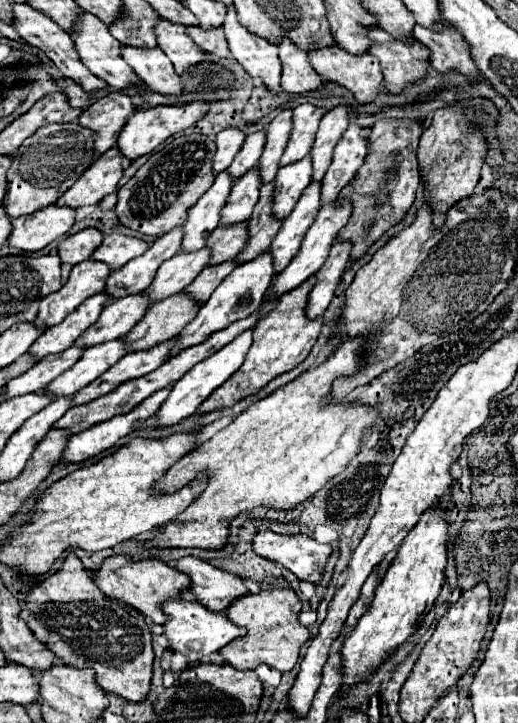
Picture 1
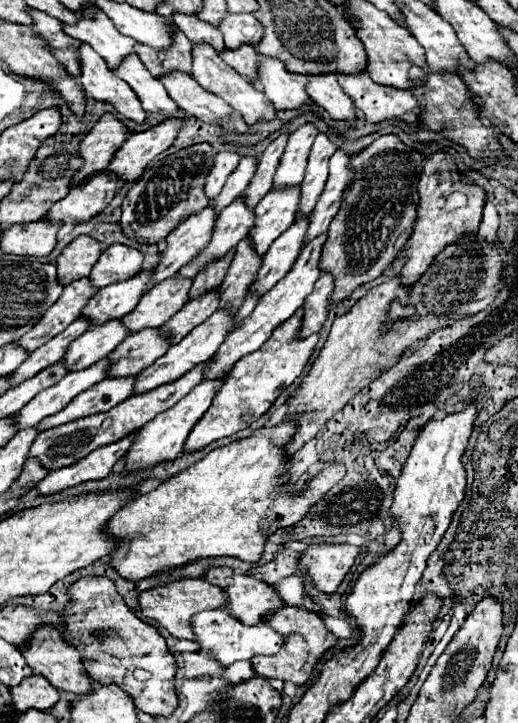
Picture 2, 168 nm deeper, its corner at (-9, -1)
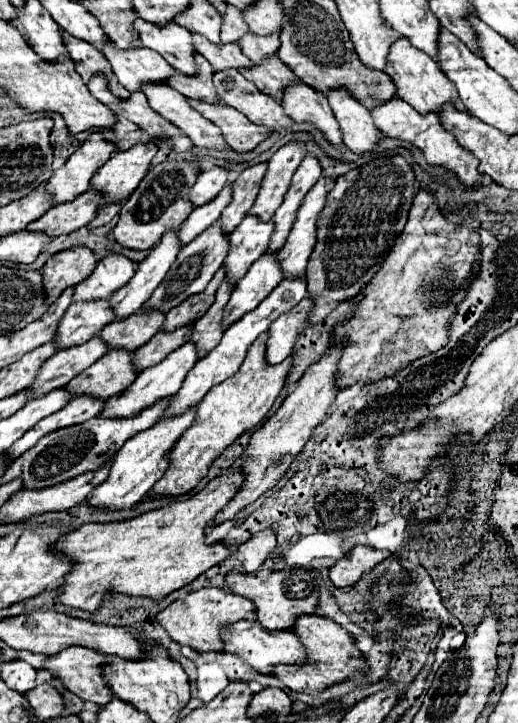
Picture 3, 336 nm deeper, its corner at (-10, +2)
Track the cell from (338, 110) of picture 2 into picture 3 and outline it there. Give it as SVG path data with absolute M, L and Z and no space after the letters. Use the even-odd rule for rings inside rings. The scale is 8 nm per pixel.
M346 89L330 91L328 101L342 127L344 145L352 153L370 153L380 145L384 135L380 133L380 129L376 129L370 111L362 103L358 103Z

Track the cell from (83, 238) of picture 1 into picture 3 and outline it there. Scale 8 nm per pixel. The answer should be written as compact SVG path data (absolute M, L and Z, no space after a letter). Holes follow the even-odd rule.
M76 247L52 255L48 263L42 267L46 303L56 301L56 297L60 297L64 289L74 287L80 281L86 281L92 275L94 267L96 259L92 251L86 247Z

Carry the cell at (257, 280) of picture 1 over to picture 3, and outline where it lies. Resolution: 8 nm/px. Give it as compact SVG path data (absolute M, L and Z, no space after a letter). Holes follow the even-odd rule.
M192 343L182 345L180 349L176 349L174 353L170 353L158 365L144 369L126 391L122 391L120 395L110 397L104 403L104 409L102 409L102 413L98 417L104 417L104 419L128 419L128 417L136 417L136 413L140 413L140 409L146 409L148 405L154 405L156 401L174 395L182 387L182 381L184 381L186 373L194 367L194 363L196 363L196 345L192 345Z

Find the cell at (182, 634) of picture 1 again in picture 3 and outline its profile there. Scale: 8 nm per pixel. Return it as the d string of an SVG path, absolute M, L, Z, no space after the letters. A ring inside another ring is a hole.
M244 621L244 629L238 629L238 625L236 625L236 643L226 643L226 653L234 653L234 655L242 657L254 669L274 667L278 663L282 663L282 665L308 663L306 649L294 631L270 631L270 629L264 629L258 621Z

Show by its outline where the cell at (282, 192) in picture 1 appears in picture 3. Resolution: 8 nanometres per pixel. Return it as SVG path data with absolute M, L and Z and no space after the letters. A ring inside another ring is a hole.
M246 215L244 221L232 231L230 239L230 249L228 249L228 257L224 259L224 273L230 285L236 285L246 271L250 269L250 265L264 255L270 235L274 231L274 223L268 221L260 221L254 215Z

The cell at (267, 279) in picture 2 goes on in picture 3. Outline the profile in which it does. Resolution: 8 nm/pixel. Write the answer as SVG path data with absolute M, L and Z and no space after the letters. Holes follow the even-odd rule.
M276 253L260 257L260 261L256 261L244 279L240 279L232 289L232 297L224 309L224 329L244 317L248 311L256 309L256 305L260 305L260 301L264 301L280 281L282 271L280 263L276 261Z

